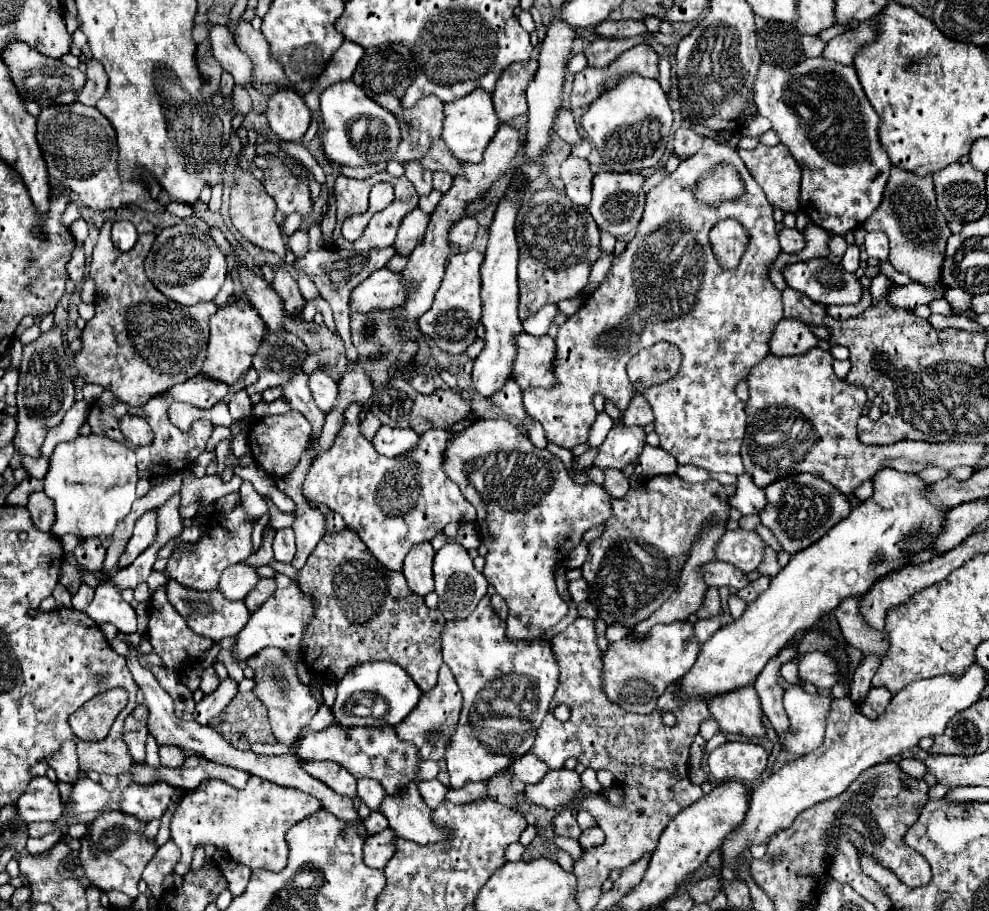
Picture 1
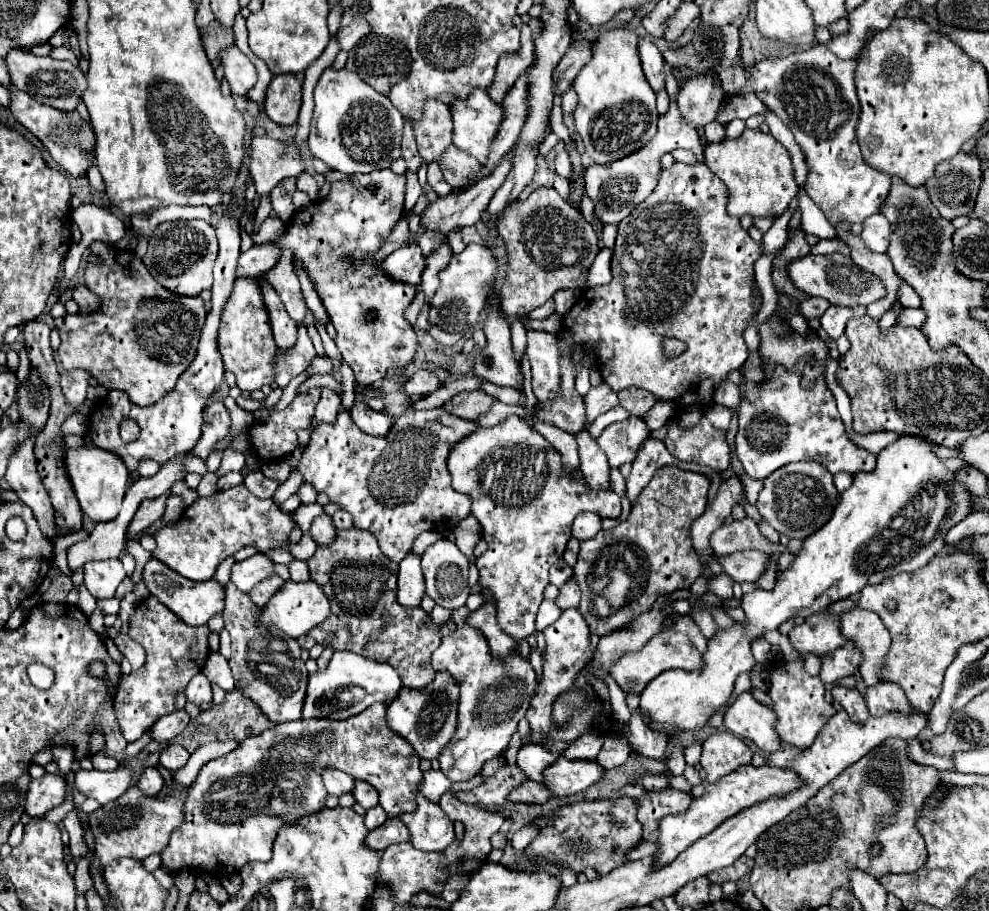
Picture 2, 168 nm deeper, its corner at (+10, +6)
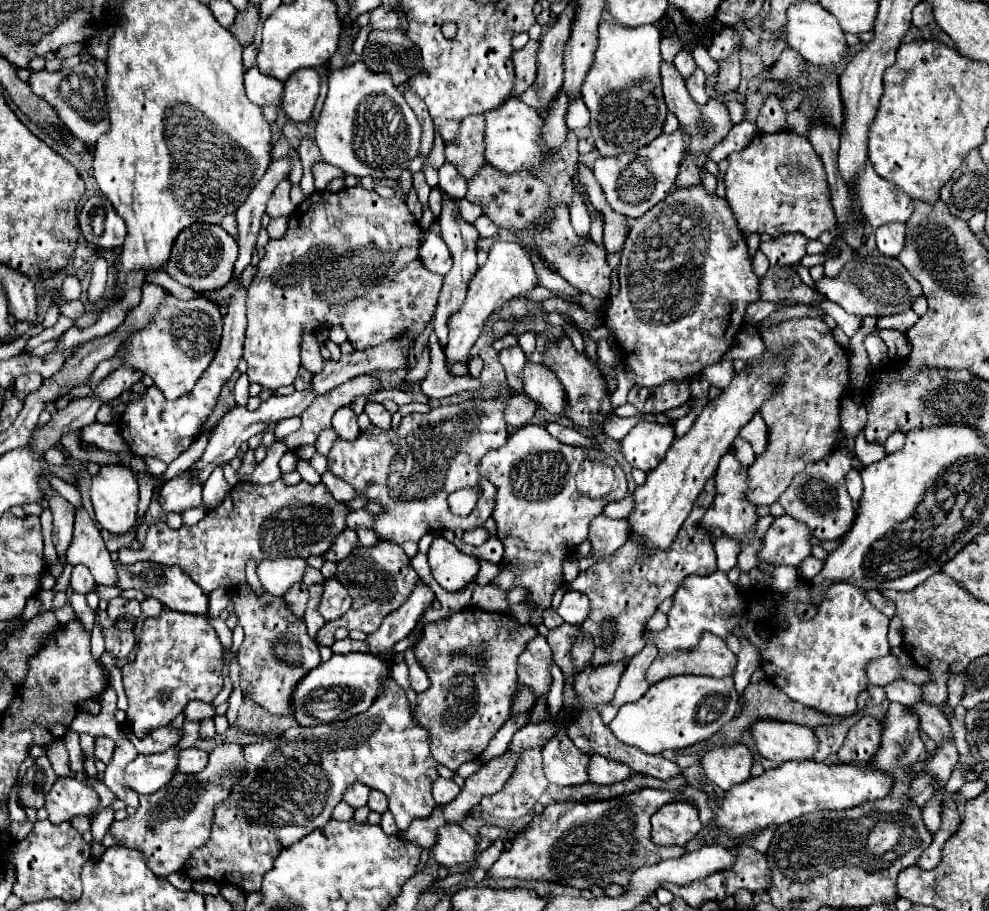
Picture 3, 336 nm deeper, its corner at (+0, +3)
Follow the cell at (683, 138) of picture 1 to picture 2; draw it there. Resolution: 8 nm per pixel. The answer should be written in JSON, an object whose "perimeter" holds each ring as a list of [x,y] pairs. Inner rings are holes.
{"perimeter":[[[700,74],[688,78],[678,92],[678,108],[682,116],[696,128],[712,122],[720,110],[724,90],[716,74]]]}

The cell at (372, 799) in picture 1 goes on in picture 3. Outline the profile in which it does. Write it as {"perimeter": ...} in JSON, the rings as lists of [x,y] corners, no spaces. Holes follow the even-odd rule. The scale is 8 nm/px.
{"perimeter":[[[370,791],[370,799],[368,799],[368,807],[372,811],[378,813],[386,813],[388,811],[388,799],[380,793],[380,791]]]}

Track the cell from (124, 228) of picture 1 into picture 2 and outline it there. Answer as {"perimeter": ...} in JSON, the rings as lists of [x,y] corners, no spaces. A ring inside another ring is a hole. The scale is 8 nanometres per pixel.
{"perimeter":[[[84,202],[78,208],[74,208],[72,220],[80,228],[82,244],[86,248],[96,240],[118,242],[126,234],[124,222],[116,214],[108,212],[106,208],[98,206],[98,204],[92,204],[92,202]]]}

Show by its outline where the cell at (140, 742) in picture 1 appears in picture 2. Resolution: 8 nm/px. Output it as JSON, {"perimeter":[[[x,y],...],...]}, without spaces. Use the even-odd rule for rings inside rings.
{"perimeter":[[[154,596],[138,604],[136,612],[130,618],[128,636],[146,650],[146,664],[140,670],[122,674],[114,698],[114,712],[128,742],[138,740],[160,716],[172,714],[176,710],[176,694],[186,688],[186,684],[202,670],[208,658],[208,634],[208,626],[186,626]]]}

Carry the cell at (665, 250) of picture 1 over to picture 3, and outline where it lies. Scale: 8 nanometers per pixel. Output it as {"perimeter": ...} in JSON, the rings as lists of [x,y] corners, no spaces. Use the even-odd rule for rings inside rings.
{"perimeter":[[[696,185],[696,189],[676,189],[674,187],[672,193],[664,201],[660,201],[660,205],[654,205],[644,217],[630,221],[628,237],[622,247],[622,261],[618,265],[618,275],[620,275],[620,291],[616,297],[608,299],[608,307],[602,317],[602,327],[608,327],[612,335],[618,339],[618,347],[622,347],[622,361],[634,373],[634,383],[642,387],[654,387],[666,381],[688,381],[688,379],[698,377],[704,371],[704,367],[720,363],[722,357],[734,347],[736,335],[744,327],[748,305],[760,299],[760,289],[758,289],[760,279],[752,271],[752,257],[748,253],[748,243],[740,227],[736,227],[736,217],[728,201],[724,197],[708,193],[704,185]]]}

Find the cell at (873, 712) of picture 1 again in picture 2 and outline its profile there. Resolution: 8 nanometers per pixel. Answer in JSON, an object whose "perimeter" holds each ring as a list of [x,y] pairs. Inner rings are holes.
{"perimeter":[[[882,682],[878,686],[870,686],[866,692],[866,706],[872,716],[882,716],[888,712],[912,714],[916,708],[908,702],[904,690],[894,682]]]}

